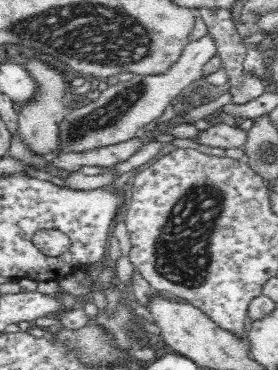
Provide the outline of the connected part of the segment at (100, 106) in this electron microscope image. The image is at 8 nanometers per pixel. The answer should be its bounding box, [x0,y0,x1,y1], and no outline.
[60,33,217,153]

